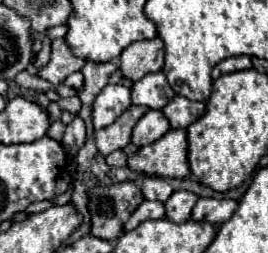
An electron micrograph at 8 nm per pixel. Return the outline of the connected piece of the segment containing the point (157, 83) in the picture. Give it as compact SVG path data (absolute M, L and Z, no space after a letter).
M161 71L149 73L133 85L135 105L147 105L149 109L163 109L173 97L175 97L175 91L171 89L171 85L167 83L167 77Z

